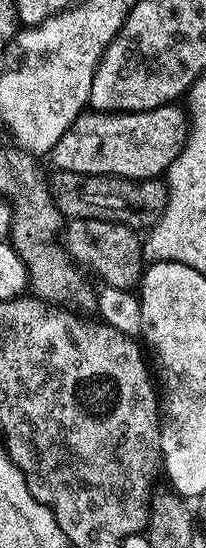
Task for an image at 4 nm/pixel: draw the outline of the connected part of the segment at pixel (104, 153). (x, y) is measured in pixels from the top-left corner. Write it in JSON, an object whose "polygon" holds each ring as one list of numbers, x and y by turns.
{"polygon":[[166,103,148,112,82,114,52,146,50,160,61,172,91,176,121,176,127,180,163,177,188,141,190,127,183,107]]}

